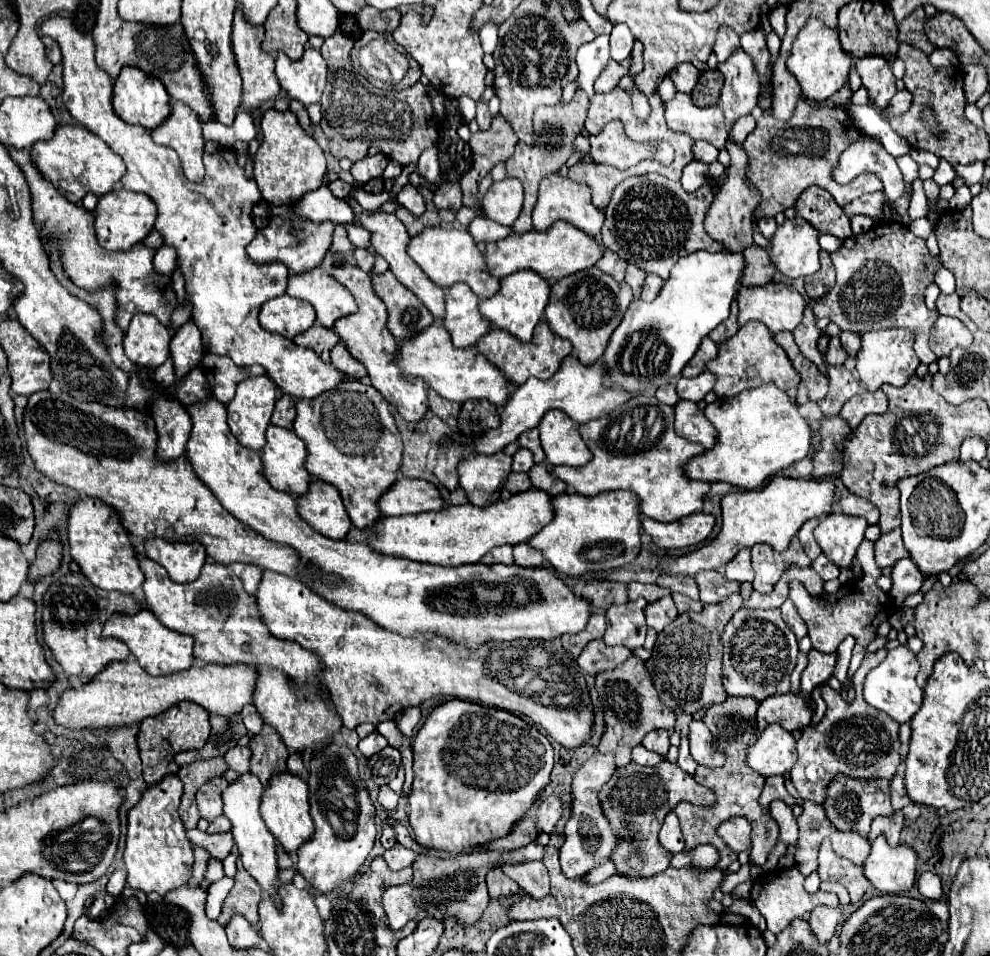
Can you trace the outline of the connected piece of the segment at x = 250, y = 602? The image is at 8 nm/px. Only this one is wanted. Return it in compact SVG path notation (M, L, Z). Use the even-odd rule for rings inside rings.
M138 553L138 561L142 565L142 571L146 575L144 581L144 597L150 607L150 611L172 631L184 633L194 637L194 657L204 661L204 663L216 663L216 665L232 665L232 663L244 663L256 669L258 679L254 687L254 707L262 721L278 731L282 737L284 745L294 751L294 753L304 753L306 749L310 751L320 751L320 747L326 747L332 737L342 729L342 719L336 713L336 709L328 707L324 701L324 689L322 681L318 679L322 673L322 663L312 655L312 651L300 647L298 643L292 641L280 641L276 639L268 627L264 627L264 621L260 619L258 607L256 607L256 597L248 595L242 587L242 579L234 575L234 571L228 565L220 563L206 563L202 567L200 577L196 583L190 585L176 585L170 581L168 573L164 567L154 563L152 559L144 557Z

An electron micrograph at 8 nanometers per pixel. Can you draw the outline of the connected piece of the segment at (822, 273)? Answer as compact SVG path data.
M826 251L820 253L820 261L822 261L820 271L816 271L816 275L808 275L806 279L806 293L810 299L822 299L836 285L836 273Z

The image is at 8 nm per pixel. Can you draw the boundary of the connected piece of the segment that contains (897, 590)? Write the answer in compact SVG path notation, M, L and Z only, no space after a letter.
M906 557L894 565L892 581L894 581L894 587L888 595L896 605L902 605L906 595L916 593L922 587L922 573L916 567L916 563L912 563L912 559Z

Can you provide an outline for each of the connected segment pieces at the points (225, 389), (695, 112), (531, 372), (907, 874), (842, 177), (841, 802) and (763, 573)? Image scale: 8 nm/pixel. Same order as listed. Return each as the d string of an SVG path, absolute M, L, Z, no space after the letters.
M206 353L202 361L202 371L212 387L214 397L220 399L220 403L228 405L236 393L236 387L240 381L256 375L266 375L266 371L258 365L252 367L238 367L228 357L218 357L214 353Z
M676 93L676 97L666 103L666 121L670 129L684 131L696 141L704 139L716 149L722 149L728 139L726 119L720 107L696 107L686 93Z
M542 319L538 325L536 325L536 331L534 331L534 337L530 343L520 343L514 335L508 335L508 331L500 331L500 329L492 329L488 335L484 335L476 349L486 355L488 361L492 361L504 375L508 375L508 379L514 383L514 385L522 385L526 383L530 377L536 377L536 379L550 379L558 369L560 369L560 363L566 355L570 355L572 351L572 345L564 339L560 339L558 335L552 335L552 329L548 327L548 323Z
M880 835L872 841L872 851L864 861L864 875L880 893L908 891L916 881L916 853L906 845L890 847Z
M862 133L842 153L838 167L834 169L834 179L844 185L862 173L876 175L882 181L884 193L890 201L896 201L906 191L906 183L900 175L896 159L882 147L878 139L866 133Z
M838 775L830 787L828 787L828 799L824 803L828 819L840 829L840 831L858 831L860 835L868 835L870 823L878 815L892 815L894 809L890 805L890 789L886 779L876 781L858 781L844 775Z
M794 537L792 547L786 549L784 553L772 551L768 545L754 545L752 547L752 567L756 573L756 579L752 581L754 589L760 593L772 593L772 587L778 583L780 575L786 571L790 563L798 561L800 553L800 543Z

